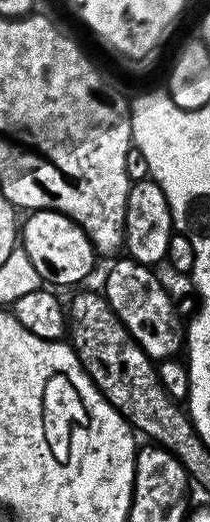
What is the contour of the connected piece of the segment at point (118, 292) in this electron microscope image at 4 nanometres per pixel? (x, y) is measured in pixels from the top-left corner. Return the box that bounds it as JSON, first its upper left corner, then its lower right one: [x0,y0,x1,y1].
[103,259,183,363]

